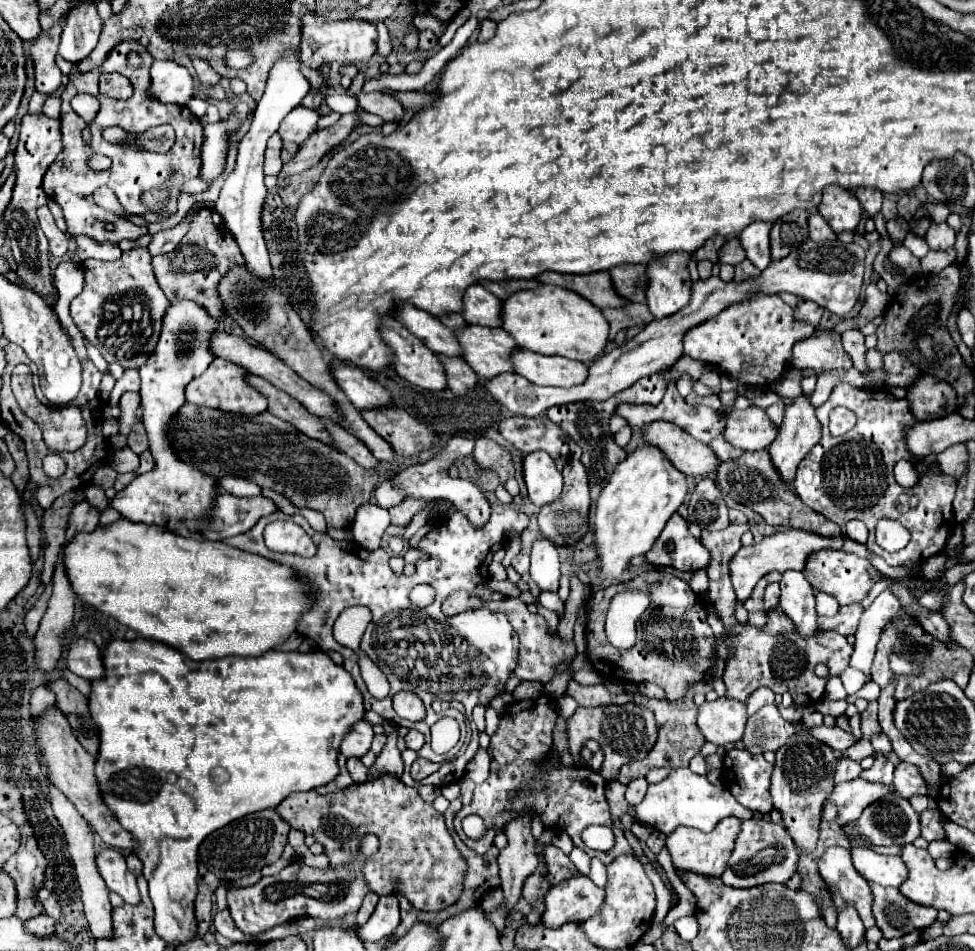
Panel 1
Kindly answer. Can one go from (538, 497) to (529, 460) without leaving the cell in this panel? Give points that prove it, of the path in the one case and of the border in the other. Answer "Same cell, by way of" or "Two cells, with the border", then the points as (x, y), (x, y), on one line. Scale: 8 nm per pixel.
Same cell, by way of (542, 494)

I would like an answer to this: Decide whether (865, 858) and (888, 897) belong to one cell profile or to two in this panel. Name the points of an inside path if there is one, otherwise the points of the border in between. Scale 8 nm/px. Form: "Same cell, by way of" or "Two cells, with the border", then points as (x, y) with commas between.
Two cells, with the border (868, 882), (877, 883), (878, 885), (883, 885), (884, 887), (899, 888)

